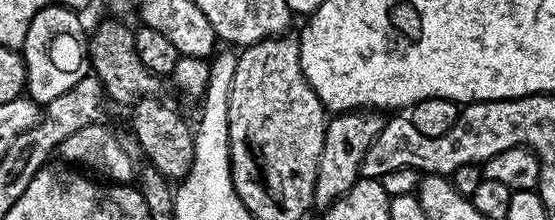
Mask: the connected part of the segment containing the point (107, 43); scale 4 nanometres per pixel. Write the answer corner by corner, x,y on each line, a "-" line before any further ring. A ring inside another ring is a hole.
107,18
96,29
91,29
90,39
86,44
86,60
90,65
91,75
99,78
104,88
104,95
109,101
117,100
120,104
131,106
137,100
151,97
162,84
161,77
154,76
136,54
136,39
133,29
127,28
124,22
114,18

